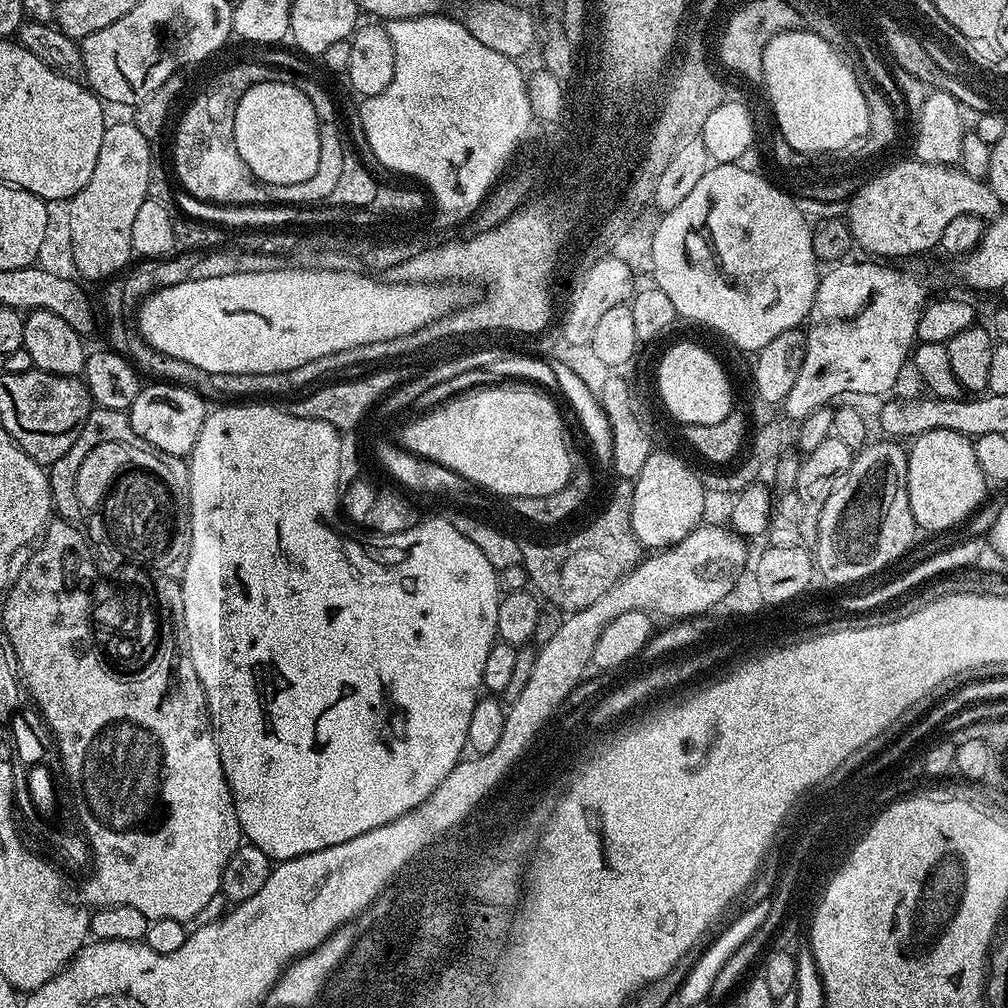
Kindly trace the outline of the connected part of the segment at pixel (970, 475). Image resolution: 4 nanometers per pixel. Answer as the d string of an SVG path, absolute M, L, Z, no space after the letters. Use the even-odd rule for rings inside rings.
M930 430L915 437L911 444L907 449L908 497L917 529L924 531L925 528L925 533L928 534L955 529L973 515L972 511L983 502L984 495L990 488L989 481L985 479L982 467L978 464L978 459L975 458L973 441L954 430Z

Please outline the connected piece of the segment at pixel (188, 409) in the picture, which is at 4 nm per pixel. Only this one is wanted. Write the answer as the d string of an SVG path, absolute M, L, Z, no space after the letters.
M148 382L141 387L138 398L134 398L127 413L130 426L134 426L137 441L143 442L149 449L165 457L184 458L191 453L194 442L198 442L198 434L202 430L202 422L206 415L204 404L205 397L200 393L181 388L178 384Z

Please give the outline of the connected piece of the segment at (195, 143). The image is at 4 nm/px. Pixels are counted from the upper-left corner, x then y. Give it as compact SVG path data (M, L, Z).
M208 87L192 100L192 105L180 116L176 124L176 137L172 140L172 164L176 167L176 176L180 179L179 187L196 199L206 200L212 204L264 206L267 201L264 192L252 184L252 176L244 172L244 164L240 164L240 156L236 156L236 148L232 148L232 108L224 114L224 106L220 106L220 92L211 92Z

